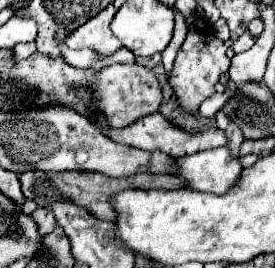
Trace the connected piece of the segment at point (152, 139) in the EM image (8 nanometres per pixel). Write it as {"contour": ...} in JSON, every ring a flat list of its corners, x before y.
{"contour":[[152,114,152,116,144,116,142,120,136,120,134,124,126,126,126,128,120,128,120,130,114,130,110,132,108,136,120,144,126,144,126,146,134,146,134,148,142,148,142,150,160,150,164,154,170,154,174,158,178,156,190,156,194,152,200,152,200,150,208,150,208,148,214,148,214,146,226,146,228,140,226,140,226,132,222,132,220,128,206,128,202,132,186,132,182,128,172,128,174,124,170,124,170,120,166,120,162,114]]}

